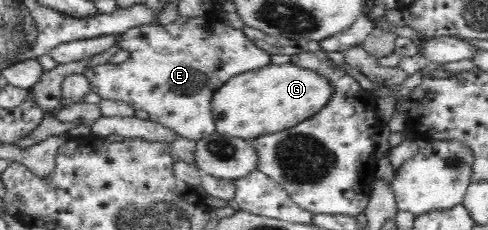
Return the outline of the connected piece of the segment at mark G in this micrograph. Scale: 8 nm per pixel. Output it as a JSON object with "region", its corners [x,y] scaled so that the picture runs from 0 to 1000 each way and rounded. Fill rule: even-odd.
{"region":[[[596,270],[531,291],[465,343],[432,413],[432,504],[449,587],[498,604],[535,596],[609,543],[654,483],[678,413],[662,335]]]}

